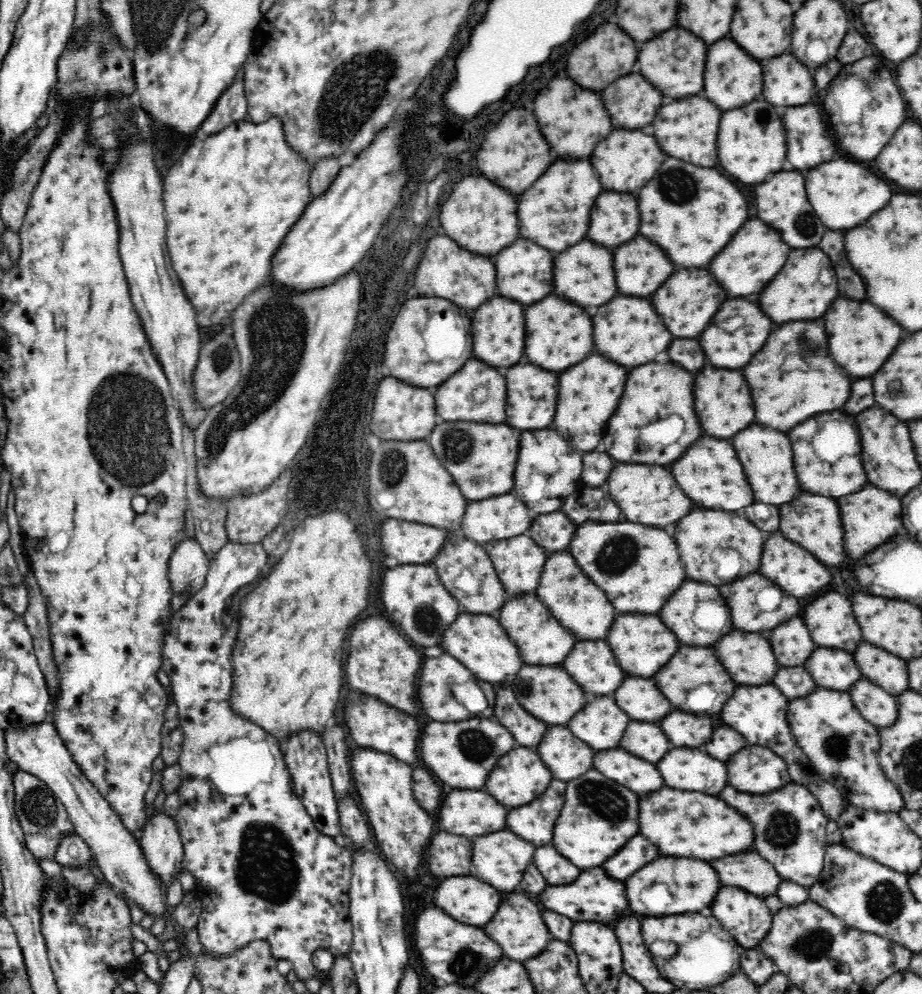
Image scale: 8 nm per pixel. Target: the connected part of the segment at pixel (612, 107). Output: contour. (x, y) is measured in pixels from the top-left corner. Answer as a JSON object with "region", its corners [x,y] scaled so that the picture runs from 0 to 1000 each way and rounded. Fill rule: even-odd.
{"region":[[[694,72],[666,80],[651,94],[666,119],[666,127],[672,129],[696,129],[705,125],[720,101],[720,95]]]}

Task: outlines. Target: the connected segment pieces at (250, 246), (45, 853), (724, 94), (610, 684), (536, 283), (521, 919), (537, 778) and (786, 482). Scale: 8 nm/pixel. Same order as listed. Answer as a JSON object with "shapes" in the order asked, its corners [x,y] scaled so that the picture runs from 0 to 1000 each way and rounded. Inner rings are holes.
{"shapes":[[[[293,116],[289,123],[257,121],[241,129],[241,133],[234,133],[230,137],[226,137],[223,141],[217,141],[218,137],[210,138],[208,147],[202,149],[202,153],[193,159],[193,163],[182,171],[180,177],[176,180],[178,201],[178,217],[180,217],[180,225],[182,225],[182,249],[184,249],[184,260],[187,260],[187,268],[191,272],[191,276],[200,288],[198,292],[202,298],[206,298],[206,304],[213,310],[214,324],[221,330],[241,324],[243,320],[249,320],[252,312],[262,306],[262,302],[282,286],[289,286],[289,282],[295,278],[295,260],[302,254],[304,245],[308,243],[310,235],[317,231],[317,227],[321,225],[323,217],[328,217],[331,209],[334,207],[338,199],[336,192],[336,173],[338,167],[332,163],[332,159],[319,151],[317,147],[312,147],[310,137],[308,137],[308,125],[302,116]]],[[[13,772],[13,790],[15,791],[15,814],[24,833],[29,853],[36,857],[39,865],[57,865],[63,847],[69,839],[80,838],[80,831],[72,818],[67,805],[64,805],[43,783],[33,777]]],[[[787,38],[779,40],[779,42],[770,44],[770,52],[768,52],[766,80],[764,80],[766,97],[770,101],[774,101],[783,111],[803,109],[826,97],[826,82],[829,82],[826,72],[829,72],[826,62],[822,58],[813,56],[811,52],[807,52],[796,40],[787,40]]],[[[657,644],[627,646],[612,664],[612,672],[636,696],[644,698],[662,698],[679,682]]],[[[564,237],[551,249],[541,252],[535,262],[538,264],[539,286],[544,298],[562,302],[566,306],[577,306],[597,296],[601,288],[601,258],[594,249]]],[[[551,899],[544,907],[544,913],[540,915],[540,922],[536,922],[536,926],[527,932],[527,938],[531,938],[536,946],[540,946],[551,964],[565,969],[587,961],[599,945],[590,930],[588,915],[568,899]]],[[[560,753],[544,761],[540,773],[536,773],[536,777],[531,779],[527,795],[549,811],[566,811],[586,803],[599,785],[601,785],[599,777],[592,773],[592,769],[581,757],[577,757],[575,753]]],[[[813,429],[813,431],[805,433],[803,437],[798,437],[794,443],[796,443],[796,451],[800,451],[800,461],[805,463],[807,471],[809,471],[811,485],[818,491],[820,505],[852,507],[852,505],[863,503],[863,499],[868,497],[870,491],[868,491],[868,485],[866,485],[863,473],[861,473],[859,449],[850,435],[826,431],[826,429]]]]}

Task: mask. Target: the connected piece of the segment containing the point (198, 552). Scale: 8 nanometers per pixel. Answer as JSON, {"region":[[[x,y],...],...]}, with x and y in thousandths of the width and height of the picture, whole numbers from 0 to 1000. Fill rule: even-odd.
{"region":[[[202,539],[191,550],[183,565],[183,582],[189,597],[206,595],[206,600],[215,596],[222,587],[227,565],[213,542]]]}

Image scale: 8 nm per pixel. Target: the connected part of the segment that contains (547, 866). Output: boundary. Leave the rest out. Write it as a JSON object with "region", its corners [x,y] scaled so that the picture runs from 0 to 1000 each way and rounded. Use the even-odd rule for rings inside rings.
{"region":[[[599,851],[584,853],[579,867],[581,867],[584,875],[590,879],[590,883],[601,891],[620,889],[631,877],[618,865],[614,865],[610,859],[605,859],[605,855]]]}

